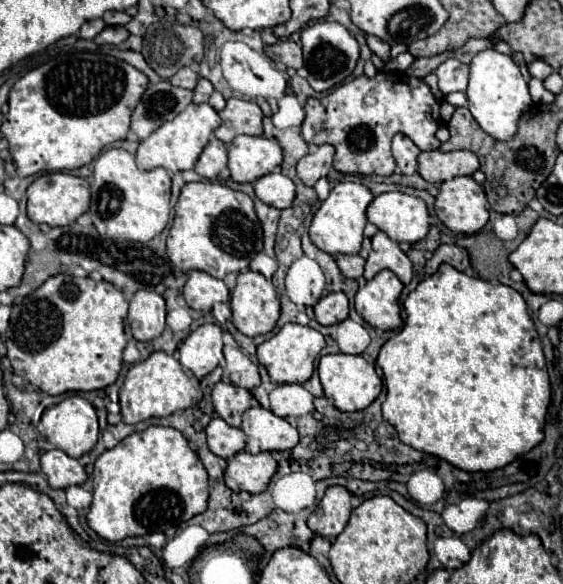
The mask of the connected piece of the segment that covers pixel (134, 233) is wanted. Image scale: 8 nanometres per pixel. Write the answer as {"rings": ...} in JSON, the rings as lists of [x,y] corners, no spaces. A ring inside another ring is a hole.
{"rings":[[[107,149],[95,159],[91,183],[91,219],[99,235],[119,241],[151,241],[169,223],[171,177],[157,167],[141,171],[135,165],[135,155],[125,149]]]}

